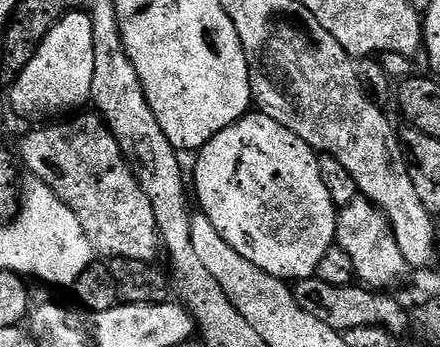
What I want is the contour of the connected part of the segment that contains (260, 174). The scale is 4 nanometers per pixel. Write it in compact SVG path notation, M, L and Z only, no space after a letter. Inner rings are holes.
M248 114L242 116L233 126L217 133L201 149L198 156L199 161L195 164L193 196L194 199L195 196L199 199L198 211L207 216L209 222L213 222L213 230L217 230L217 234L221 234L221 238L225 238L225 242L229 242L229 246L233 246L233 250L237 250L237 254L241 254L241 258L249 258L249 262L253 262L253 266L265 270L265 274L275 276L284 282L312 279L325 250L329 250L335 244L335 222L337 219L337 205L333 202L333 198L329 198L329 190L325 190L325 182L321 182L319 156L315 149L307 145L301 138L297 138L297 134L293 134L293 130L281 126L281 122L273 122L273 118L262 114Z

